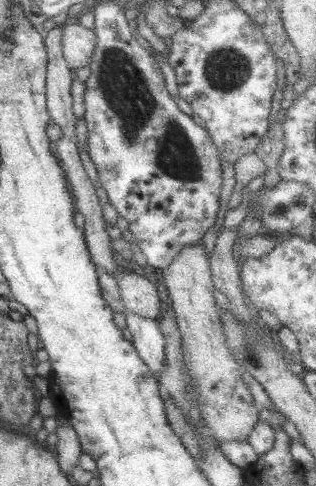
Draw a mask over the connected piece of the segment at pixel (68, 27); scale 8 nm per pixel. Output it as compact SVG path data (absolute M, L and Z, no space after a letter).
M68 23L64 26L64 58L72 68L84 68L93 62L98 47L98 35L95 30L80 23Z

